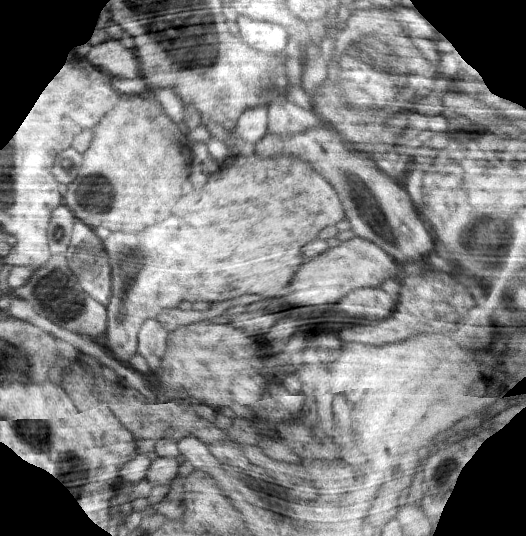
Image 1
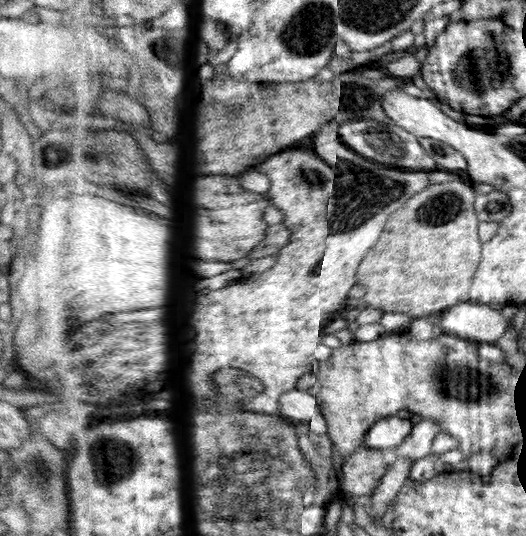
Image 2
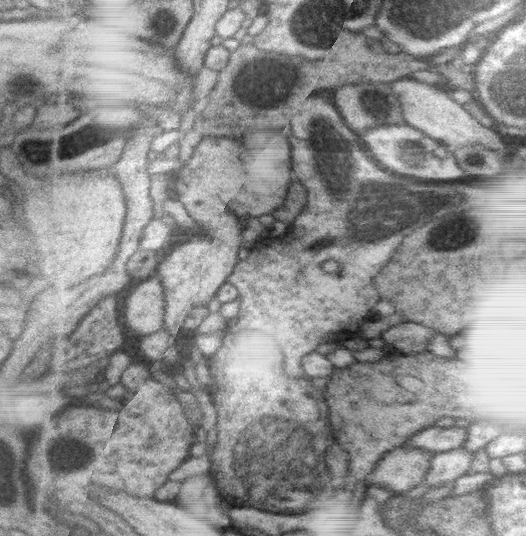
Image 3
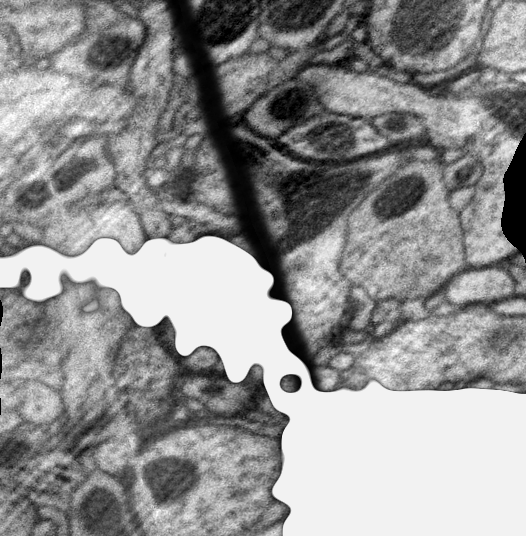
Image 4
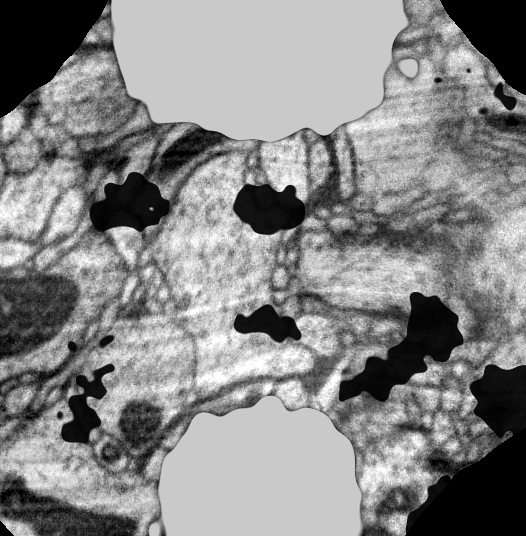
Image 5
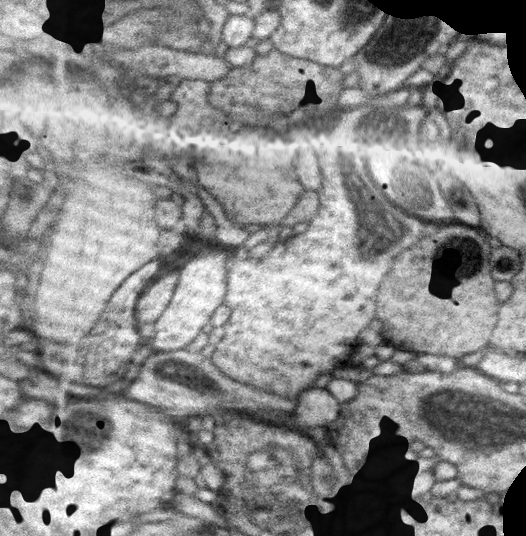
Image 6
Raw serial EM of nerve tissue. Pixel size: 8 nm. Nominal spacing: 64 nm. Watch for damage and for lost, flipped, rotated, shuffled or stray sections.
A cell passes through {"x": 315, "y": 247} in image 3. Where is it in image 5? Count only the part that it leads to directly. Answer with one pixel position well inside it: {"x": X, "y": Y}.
{"x": 219, "y": 255}

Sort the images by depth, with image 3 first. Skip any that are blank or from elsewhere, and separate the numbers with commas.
3, 4, 2, 6, 1, 5

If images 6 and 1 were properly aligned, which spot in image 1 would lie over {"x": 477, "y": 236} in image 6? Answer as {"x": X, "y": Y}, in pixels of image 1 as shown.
{"x": 68, "y": 200}

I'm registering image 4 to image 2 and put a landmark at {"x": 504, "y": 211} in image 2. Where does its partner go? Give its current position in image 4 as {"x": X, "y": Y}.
{"x": 473, "y": 175}

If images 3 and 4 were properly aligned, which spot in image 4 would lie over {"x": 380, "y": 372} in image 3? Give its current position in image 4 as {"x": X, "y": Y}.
{"x": 379, "y": 359}

